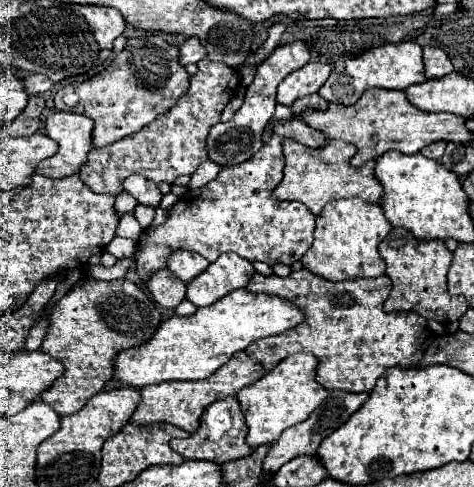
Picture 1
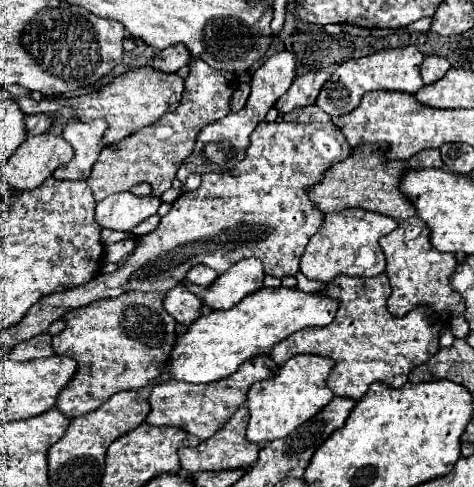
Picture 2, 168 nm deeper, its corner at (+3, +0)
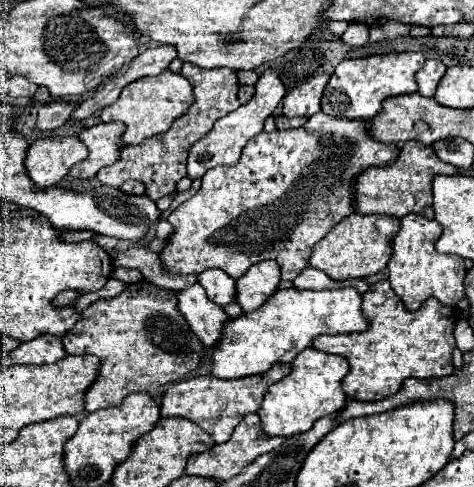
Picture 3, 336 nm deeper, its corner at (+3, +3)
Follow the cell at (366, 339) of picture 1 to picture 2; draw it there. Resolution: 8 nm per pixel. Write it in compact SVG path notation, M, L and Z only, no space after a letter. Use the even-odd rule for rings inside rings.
M386 274L372 278L336 276L326 284L326 290L318 290L316 294L340 300L334 322L290 334L284 342L272 346L272 354L268 354L268 358L272 358L276 366L282 366L294 354L318 354L332 358L334 368L328 376L328 388L336 396L360 400L368 386L376 380L386 382L392 388L402 386L408 380L410 370L424 364L440 348L438 334L442 330L442 320L430 308L420 306L402 318L388 312L386 300L390 296L390 284Z

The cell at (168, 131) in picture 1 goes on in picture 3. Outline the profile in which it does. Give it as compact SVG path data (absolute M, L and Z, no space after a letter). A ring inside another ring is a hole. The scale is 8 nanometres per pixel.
M184 63L180 75L184 75L194 87L196 101L192 103L188 113L182 115L180 119L176 119L176 123L166 133L144 139L142 143L132 145L132 147L122 147L120 161L98 171L96 179L102 185L120 187L124 181L136 179L146 185L146 195L152 201L158 201L160 197L170 195L176 189L178 181L186 177L186 159L188 159L190 147L212 129L216 119L224 117L230 111L240 107L240 101L236 97L238 87L240 87L236 71L232 71L232 69L202 69L202 67L196 67L194 63Z

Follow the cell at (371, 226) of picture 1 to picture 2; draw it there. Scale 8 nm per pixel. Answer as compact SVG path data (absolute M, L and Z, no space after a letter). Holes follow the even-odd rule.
M342 210L342 212L328 212L324 214L324 226L310 238L302 258L300 258L300 272L310 280L330 282L338 274L346 276L378 276L386 270L386 260L380 250L378 240L390 234L398 226L396 220L372 212L372 210Z

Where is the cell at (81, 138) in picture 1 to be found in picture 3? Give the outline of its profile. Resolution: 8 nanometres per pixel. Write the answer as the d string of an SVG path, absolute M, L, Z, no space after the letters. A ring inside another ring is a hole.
M100 123L94 127L88 127L80 133L80 141L86 143L90 149L90 155L86 161L76 163L70 169L72 177L78 179L92 179L102 167L108 167L120 159L120 149L122 149L122 137L124 133L124 123Z

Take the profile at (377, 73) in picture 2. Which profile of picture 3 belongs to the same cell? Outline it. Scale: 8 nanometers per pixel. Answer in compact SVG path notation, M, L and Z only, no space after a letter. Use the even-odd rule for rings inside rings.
M390 53L342 61L324 89L322 113L344 119L372 119L372 115L380 113L384 99L414 93L418 89L414 75L418 69L422 69L422 65L424 65L422 53Z

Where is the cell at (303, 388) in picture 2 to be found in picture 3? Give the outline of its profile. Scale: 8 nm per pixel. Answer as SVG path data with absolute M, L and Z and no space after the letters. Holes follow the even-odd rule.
M306 349L294 361L296 363L292 363L292 373L268 387L268 393L264 395L262 407L258 411L262 419L262 429L268 435L290 437L290 435L304 433L312 429L312 425L318 419L344 409L348 401L342 389L342 379L348 375L350 365L344 357L330 355L316 349Z

